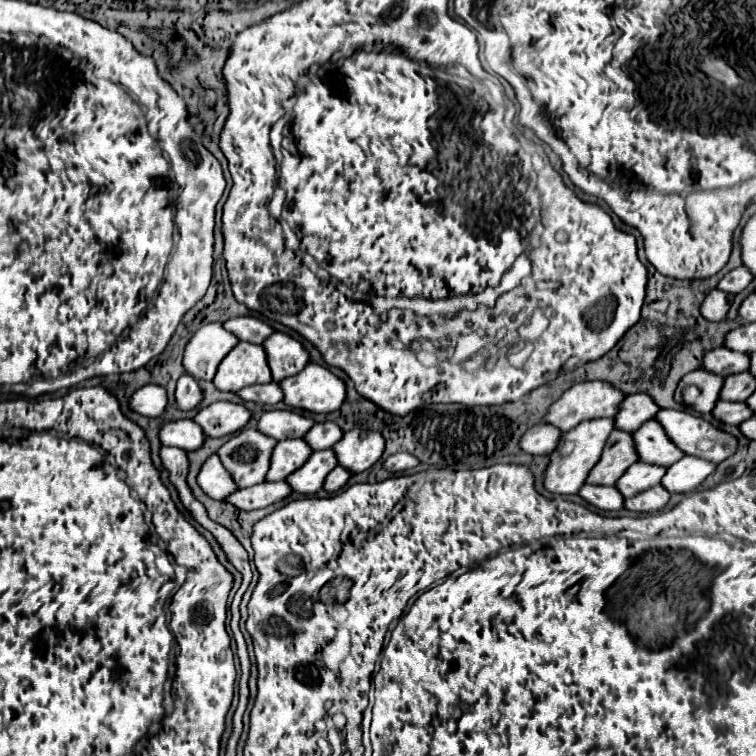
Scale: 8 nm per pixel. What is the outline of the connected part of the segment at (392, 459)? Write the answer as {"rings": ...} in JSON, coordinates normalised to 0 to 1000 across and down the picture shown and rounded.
{"rings":[[[530,598],[530,601],[520,601],[509,608],[509,619],[515,624],[536,624],[554,616],[554,608],[549,603],[544,603],[541,598]]]}

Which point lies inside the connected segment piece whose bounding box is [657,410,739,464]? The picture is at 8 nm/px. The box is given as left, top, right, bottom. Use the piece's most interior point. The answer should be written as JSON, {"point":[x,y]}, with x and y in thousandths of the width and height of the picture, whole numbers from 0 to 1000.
{"point":[922,578]}

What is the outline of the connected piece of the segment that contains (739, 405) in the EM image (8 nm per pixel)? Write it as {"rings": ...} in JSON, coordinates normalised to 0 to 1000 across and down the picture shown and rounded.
{"rings":[[[954,529],[948,537],[946,537],[946,545],[943,550],[954,558],[962,558],[962,561],[980,561],[985,558],[988,553],[993,553],[999,545],[985,534],[985,532],[962,532],[962,529]]]}

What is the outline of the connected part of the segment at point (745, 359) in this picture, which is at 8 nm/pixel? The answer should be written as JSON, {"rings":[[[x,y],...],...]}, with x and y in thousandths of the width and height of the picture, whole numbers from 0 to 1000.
{"rings":[[[956,458],[935,466],[935,471],[930,474],[930,487],[935,487],[938,492],[951,492],[954,497],[967,497],[985,492],[991,487],[991,479],[991,468],[972,466]]]}

